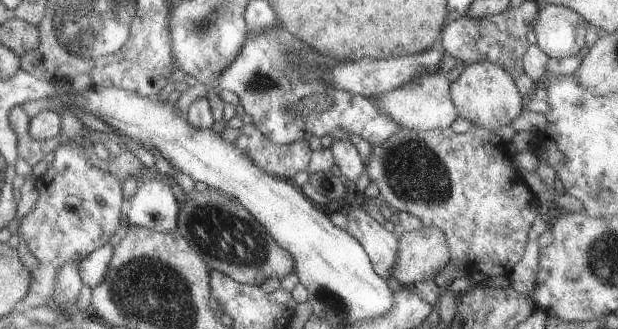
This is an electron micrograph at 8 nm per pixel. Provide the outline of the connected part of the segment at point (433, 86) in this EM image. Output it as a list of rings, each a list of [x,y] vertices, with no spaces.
[[[434,70],[432,74],[420,74],[420,78],[412,78],[412,82],[404,82],[404,86],[382,92],[380,96],[372,97],[374,106],[378,112],[388,116],[396,126],[400,128],[424,131],[449,127],[457,117],[454,106],[449,97],[449,81],[446,74],[439,70]]]

